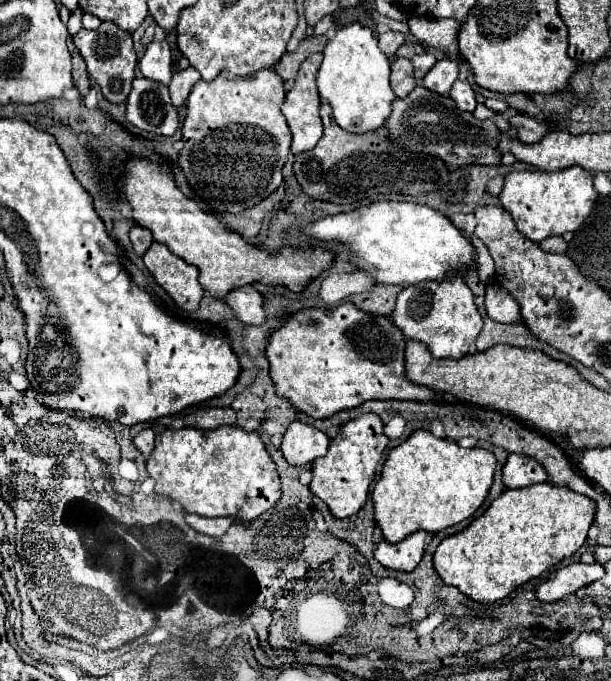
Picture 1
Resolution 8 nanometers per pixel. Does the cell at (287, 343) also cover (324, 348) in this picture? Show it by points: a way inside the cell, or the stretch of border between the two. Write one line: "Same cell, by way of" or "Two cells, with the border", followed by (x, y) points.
Same cell, by way of (308, 352)

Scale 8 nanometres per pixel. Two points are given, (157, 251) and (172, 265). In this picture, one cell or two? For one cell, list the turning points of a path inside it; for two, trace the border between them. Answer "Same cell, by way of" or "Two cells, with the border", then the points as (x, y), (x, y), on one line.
Same cell, by way of (167, 258)

